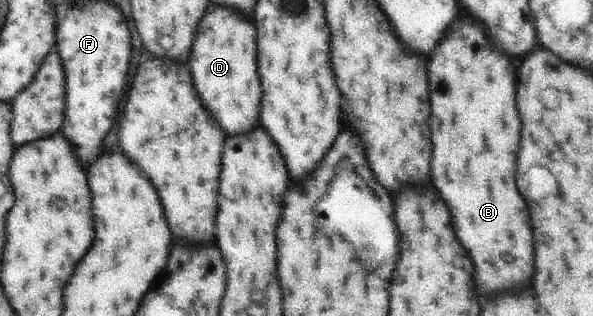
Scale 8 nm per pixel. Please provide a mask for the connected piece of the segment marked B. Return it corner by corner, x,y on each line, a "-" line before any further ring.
462,16
456,20
456,24
452,24
450,32
444,36
444,40
438,44
438,48
434,48
432,56
430,56
430,64
428,64
428,78
430,78
430,104
432,104
432,118
430,118
430,126
432,126
432,142
434,142
434,150
432,150
432,182
438,188
440,196
444,198
446,206
450,208
452,220
454,222
454,230
458,240
464,244
464,248
468,250
470,258
474,260
476,272
474,272
474,280
476,280
476,290
478,294
486,296
490,292
502,292
502,290
510,290
516,292
518,288
526,286
528,280
534,274
534,240
532,240
532,224
530,224
530,212
528,206
524,202
524,198
520,196
518,188
516,188
516,160
518,160
518,148
520,148
520,116
516,110
516,70
512,66
512,58
504,52
500,52
486,34
484,24
476,24
476,20
472,20
472,16

